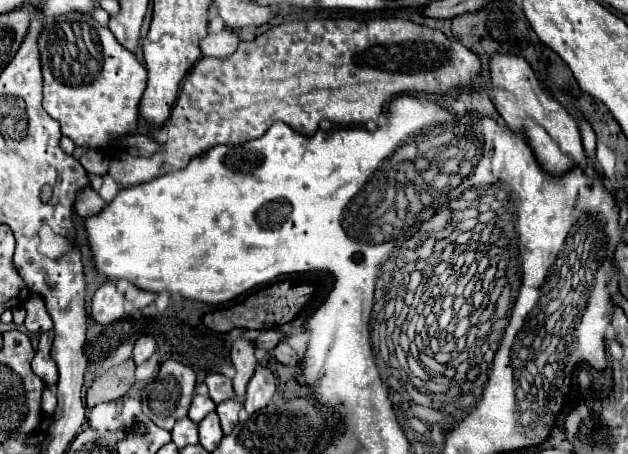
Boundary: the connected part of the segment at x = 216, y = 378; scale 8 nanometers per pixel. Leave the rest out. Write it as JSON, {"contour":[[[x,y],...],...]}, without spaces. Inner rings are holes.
{"contour":[[[209,374],[205,378],[205,384],[209,386],[209,398],[219,404],[227,398],[235,398],[233,394],[233,386],[231,386],[231,380],[227,376],[221,376],[221,374]]]}

